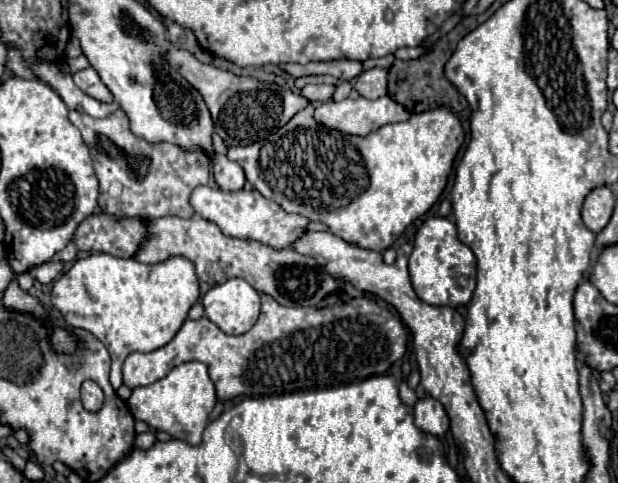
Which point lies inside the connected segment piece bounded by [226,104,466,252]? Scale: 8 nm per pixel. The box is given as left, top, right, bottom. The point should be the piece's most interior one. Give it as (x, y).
(367, 189)

